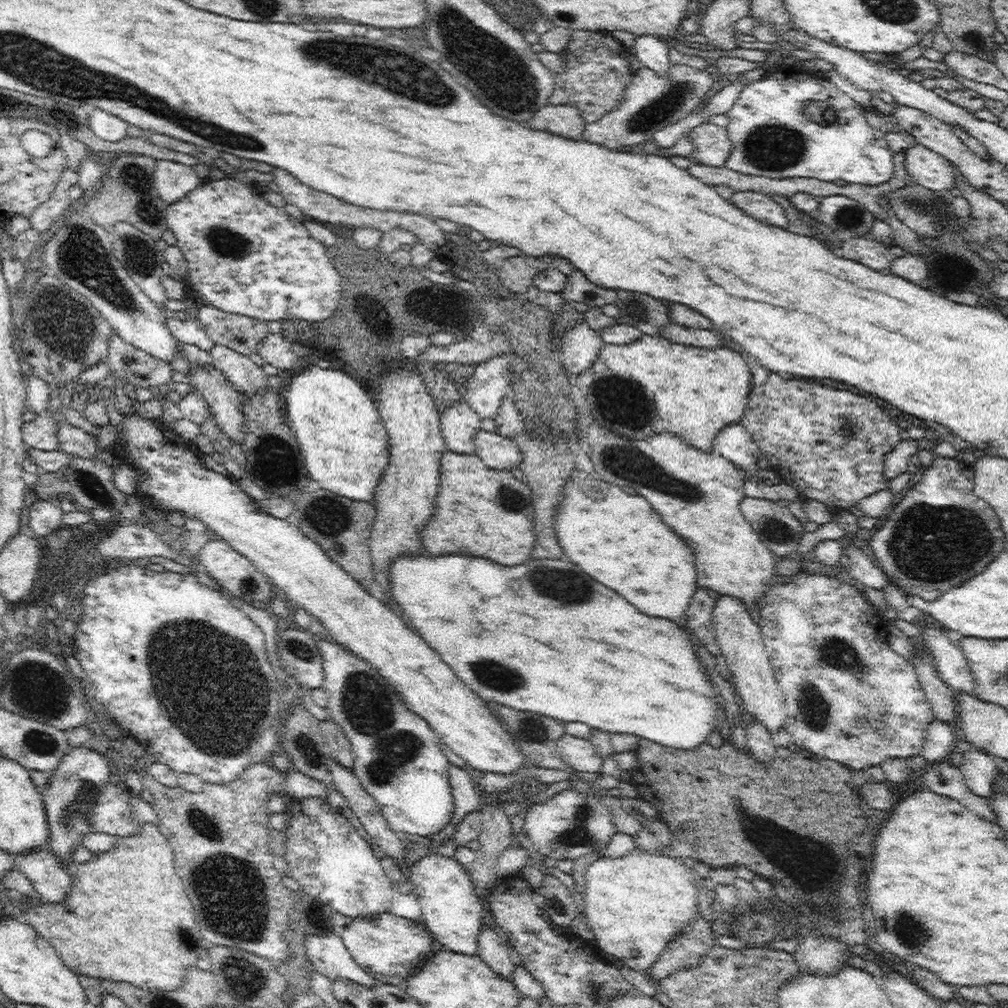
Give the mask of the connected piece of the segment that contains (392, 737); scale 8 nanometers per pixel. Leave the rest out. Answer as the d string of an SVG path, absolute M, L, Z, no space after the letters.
M318 639L324 671L323 688L328 702L325 708L351 742L355 756L353 773L361 785L374 797L384 814L389 828L396 834L428 837L446 828L454 814L453 794L449 784L451 765L440 749L440 740L429 723L412 712L400 699L398 691L382 677L367 660L352 656L350 650L338 642Z

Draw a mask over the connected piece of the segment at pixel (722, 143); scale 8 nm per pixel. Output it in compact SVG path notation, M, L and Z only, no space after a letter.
M709 120L703 122L690 132L694 143L691 159L708 166L725 166L732 153L732 141L726 127L720 127Z

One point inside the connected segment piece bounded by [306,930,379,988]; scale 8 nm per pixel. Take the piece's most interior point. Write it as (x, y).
(328, 955)

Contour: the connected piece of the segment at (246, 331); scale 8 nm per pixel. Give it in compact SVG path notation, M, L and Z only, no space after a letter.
M204 305L198 310L198 321L214 345L223 345L250 357L271 334L269 323L259 318L228 313Z

